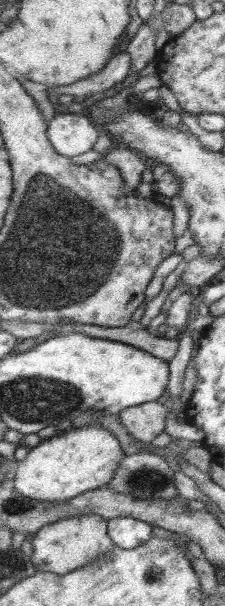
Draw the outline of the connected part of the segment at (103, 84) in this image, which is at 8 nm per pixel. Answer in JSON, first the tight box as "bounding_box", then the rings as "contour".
{"bounding_box":[47,50,131,100],"contour":[[[122,50],[113,56],[113,59],[99,73],[93,73],[90,77],[85,77],[73,85],[48,86],[47,93],[57,96],[74,95],[77,100],[85,100],[88,94],[103,92],[116,83],[124,81],[129,75],[131,65],[131,56]]]}

